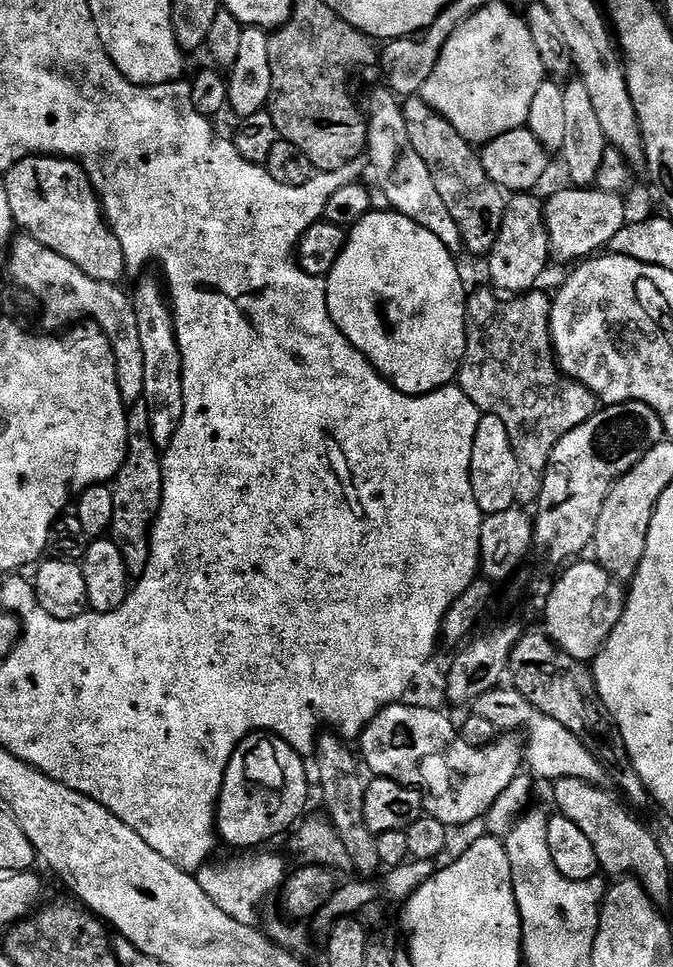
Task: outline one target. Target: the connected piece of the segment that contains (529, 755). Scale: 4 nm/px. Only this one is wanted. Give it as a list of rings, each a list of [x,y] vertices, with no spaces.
[[[501,686],[492,692],[482,694],[482,698],[476,700],[474,712],[475,715],[486,718],[489,722],[494,722],[494,726],[501,733],[521,734],[520,732],[524,732],[525,737],[523,736],[523,739],[526,741],[526,764],[529,769],[532,767],[533,773],[531,772],[531,775],[535,777],[537,781],[540,779],[555,782],[565,780],[566,778],[578,778],[579,780],[586,781],[587,784],[595,784],[597,786],[605,783],[603,780],[606,768],[605,765],[601,764],[599,758],[596,757],[577,736],[570,734],[570,730],[566,730],[566,726],[562,726],[562,722],[554,722],[554,718],[544,716],[542,710],[538,710],[521,692],[516,691],[515,687]]]

